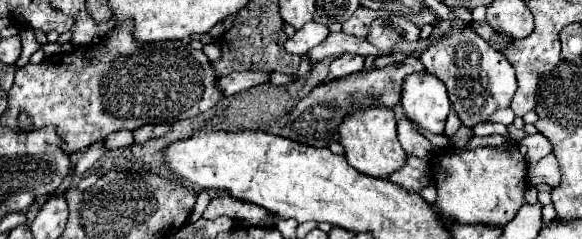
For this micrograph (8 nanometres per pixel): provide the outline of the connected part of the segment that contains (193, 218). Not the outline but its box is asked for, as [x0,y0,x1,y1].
[189,190,209,222]

